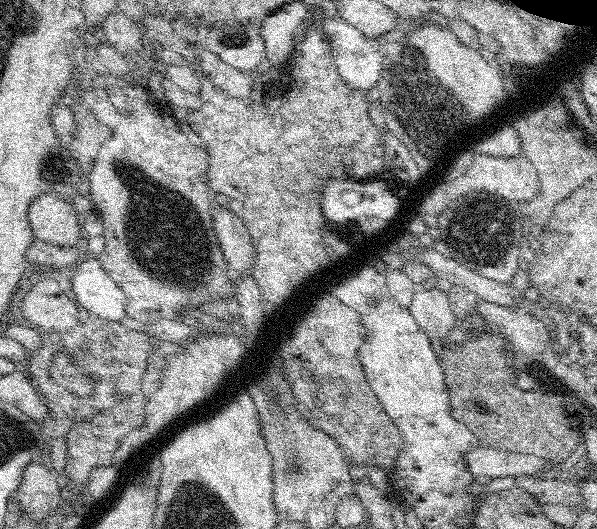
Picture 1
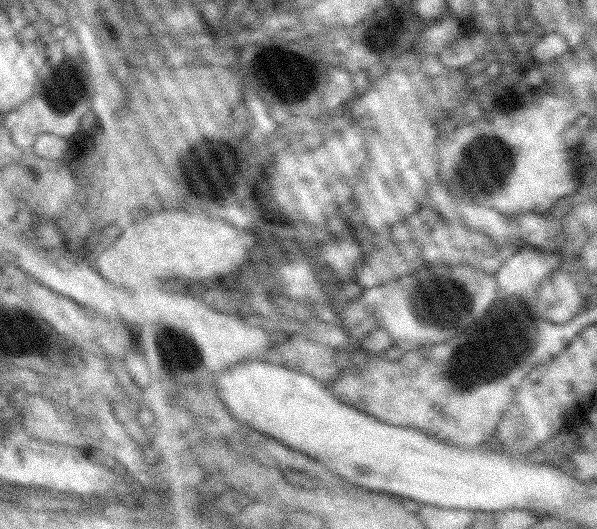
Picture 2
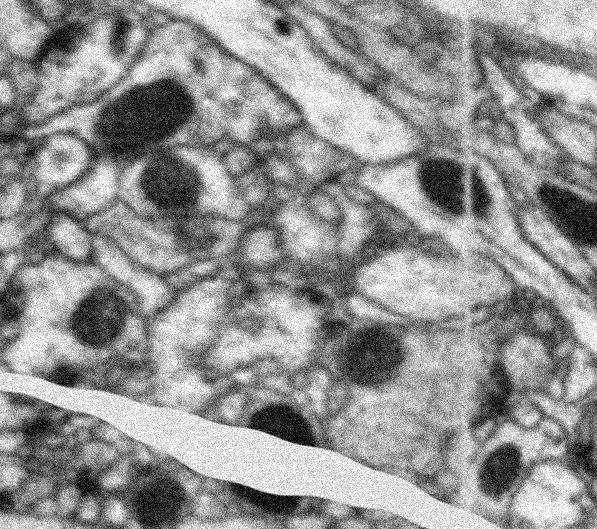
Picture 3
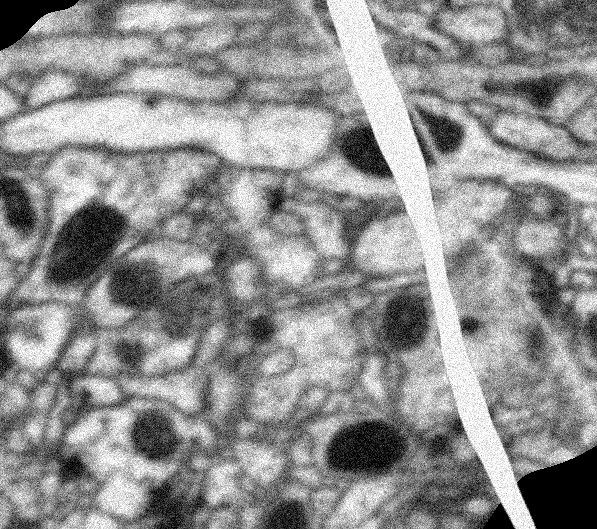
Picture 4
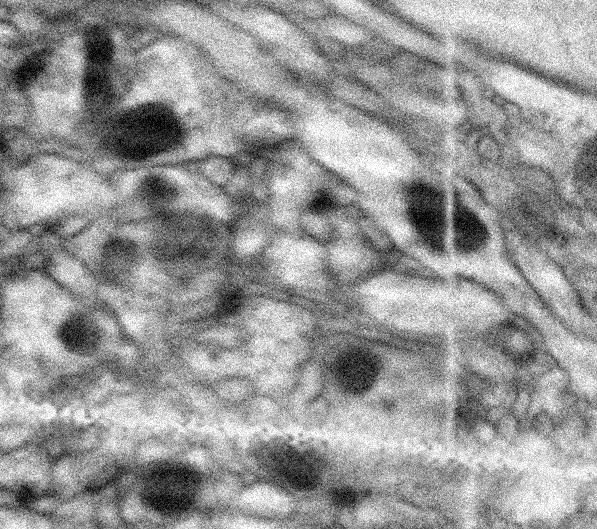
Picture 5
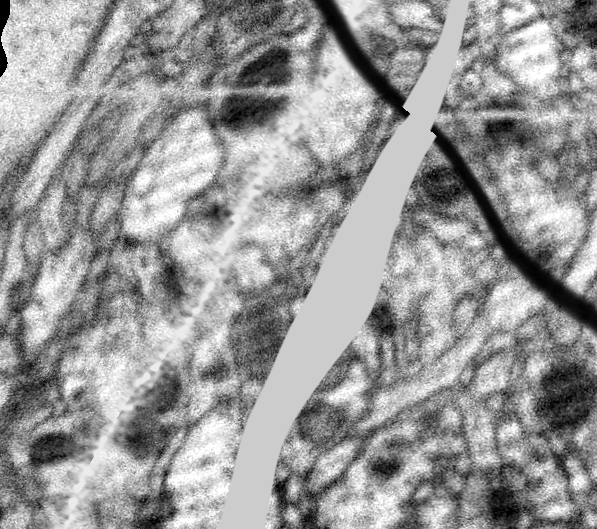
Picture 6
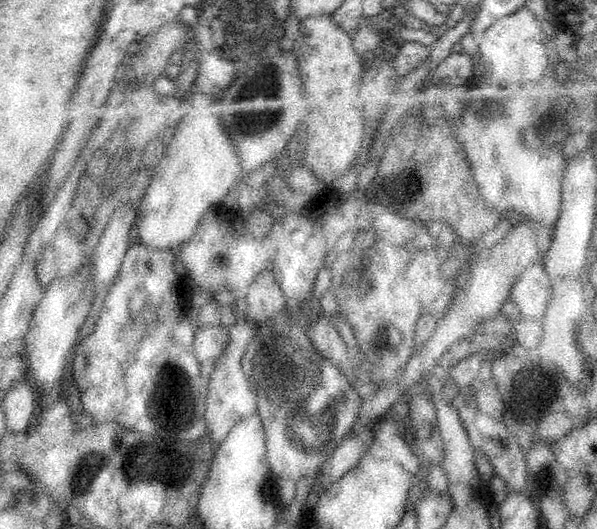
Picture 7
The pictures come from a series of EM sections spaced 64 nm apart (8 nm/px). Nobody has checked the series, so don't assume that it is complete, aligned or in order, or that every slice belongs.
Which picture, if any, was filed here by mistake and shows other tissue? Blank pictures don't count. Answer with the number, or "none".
1

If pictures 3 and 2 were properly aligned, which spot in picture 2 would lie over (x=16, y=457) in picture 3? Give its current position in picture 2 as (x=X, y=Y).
(x=538, y=31)

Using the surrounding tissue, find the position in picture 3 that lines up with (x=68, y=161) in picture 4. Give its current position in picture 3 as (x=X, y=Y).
(x=186, y=28)

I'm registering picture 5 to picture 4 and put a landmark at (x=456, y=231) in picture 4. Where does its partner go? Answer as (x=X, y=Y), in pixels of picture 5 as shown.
(x=431, y=317)

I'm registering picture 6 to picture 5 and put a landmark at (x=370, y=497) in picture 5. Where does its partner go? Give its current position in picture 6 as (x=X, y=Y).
(x=549, y=225)

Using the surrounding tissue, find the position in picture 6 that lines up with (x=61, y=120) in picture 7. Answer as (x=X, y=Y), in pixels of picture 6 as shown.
(x=63, y=98)

